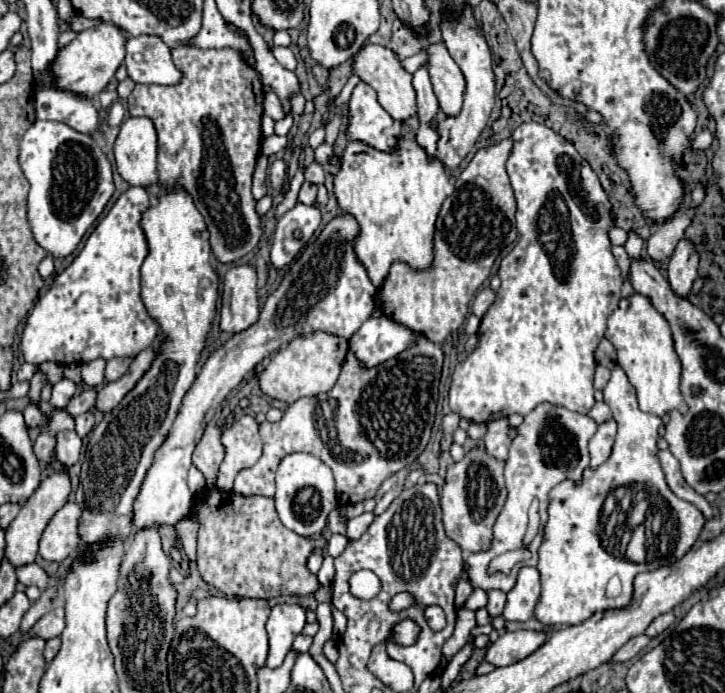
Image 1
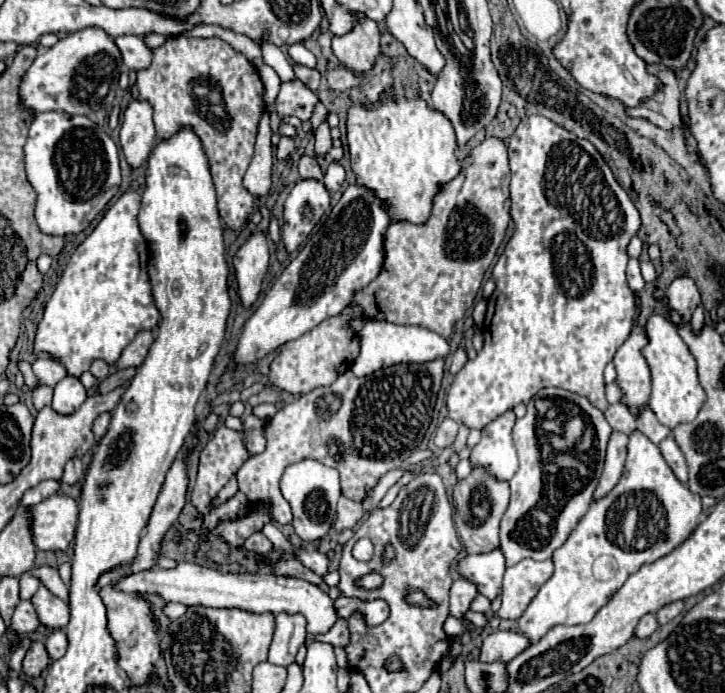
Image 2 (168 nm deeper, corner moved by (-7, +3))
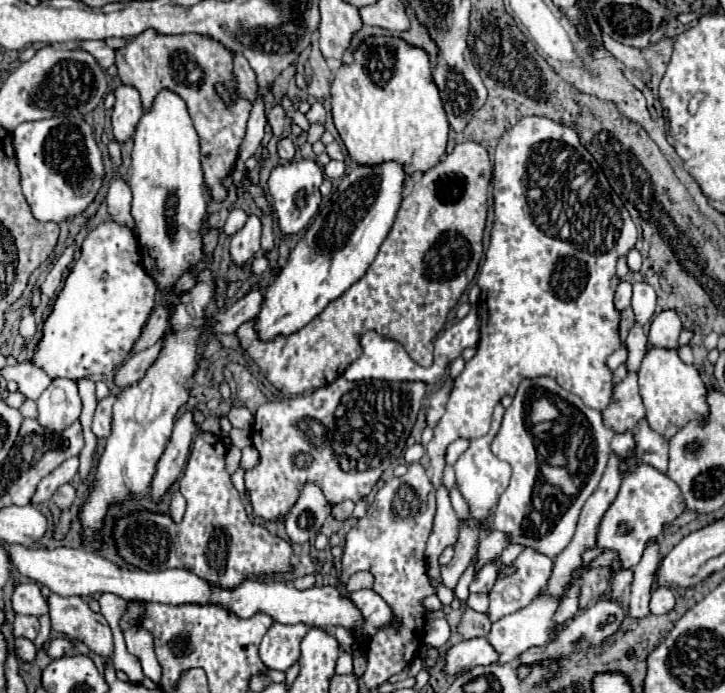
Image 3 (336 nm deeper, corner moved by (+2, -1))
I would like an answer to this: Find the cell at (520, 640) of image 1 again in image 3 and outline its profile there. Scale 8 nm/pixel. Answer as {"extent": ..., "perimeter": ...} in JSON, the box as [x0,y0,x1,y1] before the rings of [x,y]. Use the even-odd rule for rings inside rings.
{"extent":[445,637,499,675],"perimeter":[[[479,637],[461,641],[451,647],[445,657],[445,671],[449,675],[461,675],[477,665],[493,665],[497,661],[499,653],[495,651],[495,647],[485,637]]]}

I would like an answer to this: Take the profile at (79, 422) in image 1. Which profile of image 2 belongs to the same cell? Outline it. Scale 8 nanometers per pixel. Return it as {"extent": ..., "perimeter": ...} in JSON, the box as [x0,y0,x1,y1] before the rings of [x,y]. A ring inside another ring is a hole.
{"extent":[92,413,112,439],"perimeter":[[[100,413],[100,415],[96,417],[92,431],[94,431],[94,435],[96,435],[98,439],[106,435],[106,429],[108,429],[108,425],[110,425],[110,417],[112,417],[112,413]]]}

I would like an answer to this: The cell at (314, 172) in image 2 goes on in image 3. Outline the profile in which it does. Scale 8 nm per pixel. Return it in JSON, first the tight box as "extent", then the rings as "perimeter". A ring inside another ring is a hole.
{"extent":[277,137,295,163],"perimeter":[[[283,137],[279,139],[279,145],[277,145],[277,151],[279,151],[279,157],[287,163],[295,157],[295,147],[293,147],[293,141],[289,137]]]}

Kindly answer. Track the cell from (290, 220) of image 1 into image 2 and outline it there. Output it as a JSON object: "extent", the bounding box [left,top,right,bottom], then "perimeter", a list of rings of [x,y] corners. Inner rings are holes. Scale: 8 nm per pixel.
{"extent":[282,179,330,253],"perimeter":[[[300,179],[294,189],[288,193],[284,203],[284,225],[282,239],[286,251],[292,253],[316,223],[322,219],[324,211],[330,207],[330,195],[322,181],[318,179]]]}

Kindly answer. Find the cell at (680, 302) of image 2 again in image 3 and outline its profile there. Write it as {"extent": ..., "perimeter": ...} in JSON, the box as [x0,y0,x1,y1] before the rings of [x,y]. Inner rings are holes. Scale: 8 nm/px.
{"extent":[647,309,681,347],"perimeter":[[[665,309],[653,319],[647,345],[677,347],[679,333],[681,333],[681,317],[679,317],[679,313],[675,309]]]}

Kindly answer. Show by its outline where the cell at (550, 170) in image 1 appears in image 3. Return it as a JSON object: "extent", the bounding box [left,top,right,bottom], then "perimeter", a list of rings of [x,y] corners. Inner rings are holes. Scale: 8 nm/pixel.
{"extent":[427,117,637,487],"perimeter":[[[523,117],[517,125],[513,125],[511,129],[507,129],[495,149],[495,165],[493,165],[493,209],[495,209],[495,223],[493,223],[493,231],[491,231],[491,243],[485,255],[485,263],[479,271],[477,277],[477,285],[481,287],[481,301],[477,305],[479,309],[479,321],[481,321],[481,339],[477,345],[477,353],[473,359],[469,359],[465,363],[463,373],[455,379],[453,391],[449,395],[447,401],[447,409],[445,415],[441,417],[441,421],[435,425],[435,435],[427,445],[427,455],[431,459],[431,481],[435,487],[441,485],[441,475],[443,475],[443,467],[445,467],[445,453],[447,447],[459,439],[477,439],[481,435],[485,435],[489,431],[491,425],[491,415],[495,405],[505,397],[505,395],[515,395],[521,381],[523,379],[535,379],[535,377],[551,377],[555,379],[563,389],[579,395],[583,399],[583,403],[587,407],[599,409],[603,411],[605,405],[609,403],[611,397],[611,371],[605,365],[605,359],[617,351],[621,347],[621,337],[619,337],[619,323],[621,323],[621,311],[617,311],[615,303],[613,303],[613,295],[615,295],[615,287],[619,285],[619,277],[615,275],[615,265],[617,259],[621,255],[627,255],[629,249],[635,245],[637,241],[637,227],[633,225],[627,209],[623,207],[619,195],[611,189],[611,185],[607,183],[605,173],[601,171],[599,163],[591,157],[591,153],[579,143],[579,135],[575,129],[559,125],[547,117]]]}

